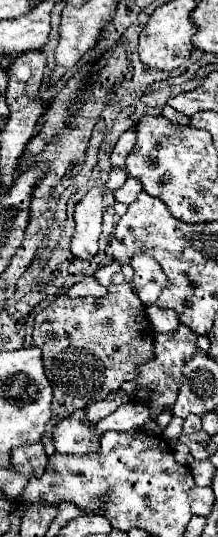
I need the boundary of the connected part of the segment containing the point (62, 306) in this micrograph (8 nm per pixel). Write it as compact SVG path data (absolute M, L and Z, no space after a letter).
M130 284L110 286L104 298L78 298L60 296L48 308L40 310L34 320L34 344L42 350L44 370L54 388L52 422L46 426L42 444L46 454L54 454L52 430L54 422L68 418L76 408L86 408L122 382L136 378L138 366L152 358L154 328L150 326L144 304L132 292Z

